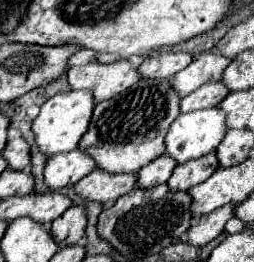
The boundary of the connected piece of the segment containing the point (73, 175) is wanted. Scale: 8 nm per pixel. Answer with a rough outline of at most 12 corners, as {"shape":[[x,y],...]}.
{"shape":[[72,149],[48,159],[50,191],[74,185],[94,169],[88,153]]}

